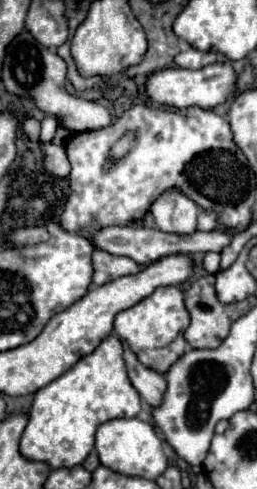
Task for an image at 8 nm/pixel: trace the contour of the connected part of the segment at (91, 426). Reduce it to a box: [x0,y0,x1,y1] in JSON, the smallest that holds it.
[21,335,141,469]

